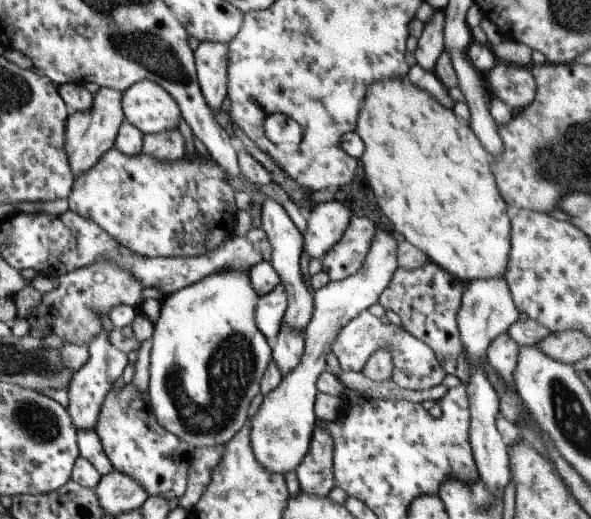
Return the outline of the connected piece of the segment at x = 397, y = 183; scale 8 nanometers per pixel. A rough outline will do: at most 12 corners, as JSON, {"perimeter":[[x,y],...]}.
{"perimeter":[[408,74],[355,127],[392,226],[505,278],[511,217],[471,126]]}

